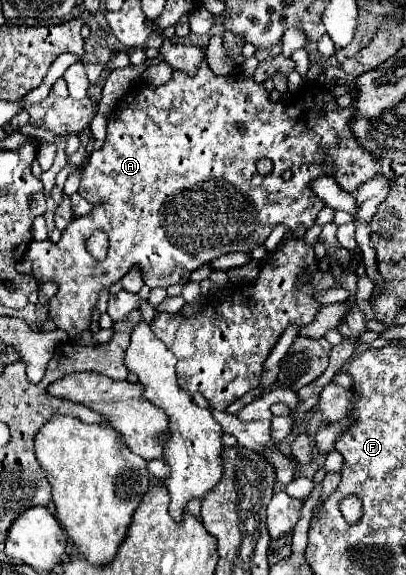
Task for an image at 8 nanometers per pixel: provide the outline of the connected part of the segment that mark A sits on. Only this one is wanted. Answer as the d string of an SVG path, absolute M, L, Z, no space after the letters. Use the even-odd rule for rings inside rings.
M203 61L199 65L199 71L197 71L197 77L189 77L187 73L183 71L173 71L173 77L165 83L165 85L159 85L159 87L153 87L153 85L147 85L147 81L135 81L133 83L133 89L119 101L119 105L115 107L115 111L107 117L107 139L103 143L103 147L99 151L93 151L91 157L89 157L89 165L85 167L83 175L81 175L81 187L79 187L79 195L83 199L87 199L89 203L93 203L93 211L91 215L83 215L83 217L75 217L65 233L61 235L61 241L55 245L49 240L32 240L29 249L27 249L27 255L31 257L33 261L33 277L41 283L45 281L55 281L59 285L59 291L55 297L51 297L49 301L49 315L51 319L55 321L57 329L65 331L71 339L77 337L81 331L89 329L89 323L91 323L91 311L99 299L99 293L107 287L111 287L115 281L119 281L131 267L139 267L143 271L143 281L147 287L169 287L173 283L183 283L187 281L189 273L195 271L197 267L205 265L205 263L211 263L213 259L221 257L221 255L227 255L227 253L233 253L233 251L243 251L243 253L251 253L259 243L263 243L269 233L273 231L275 225L283 225L287 231L295 231L299 225L303 225L305 229L313 227L315 225L315 219L317 219L317 213L325 207L325 203L311 191L311 183L319 177L333 177L337 181L337 185L347 191L347 193L355 193L357 187L373 177L379 175L381 171L381 161L379 157L375 157L373 153L369 153L365 147L361 147L357 143L357 137L353 135L349 123L355 115L355 109L353 107L347 107L347 109L341 109L333 97L333 93L329 91L329 87L307 87L307 89L301 89L299 93L299 99L291 101L291 103L273 103L269 99L269 93L263 85L255 83L251 77L243 77L241 73L237 75L229 75L229 77L217 77L207 61ZM261 157L267 157L273 161L273 173L267 175L267 177L261 177L257 171L255 171L255 163L257 159ZM285 171L293 171L291 179L283 179L283 173ZM93 231L103 231L109 239L109 253L107 253L107 259L105 261L95 261L89 251L85 249L85 243L87 239L91 237L89 233Z

